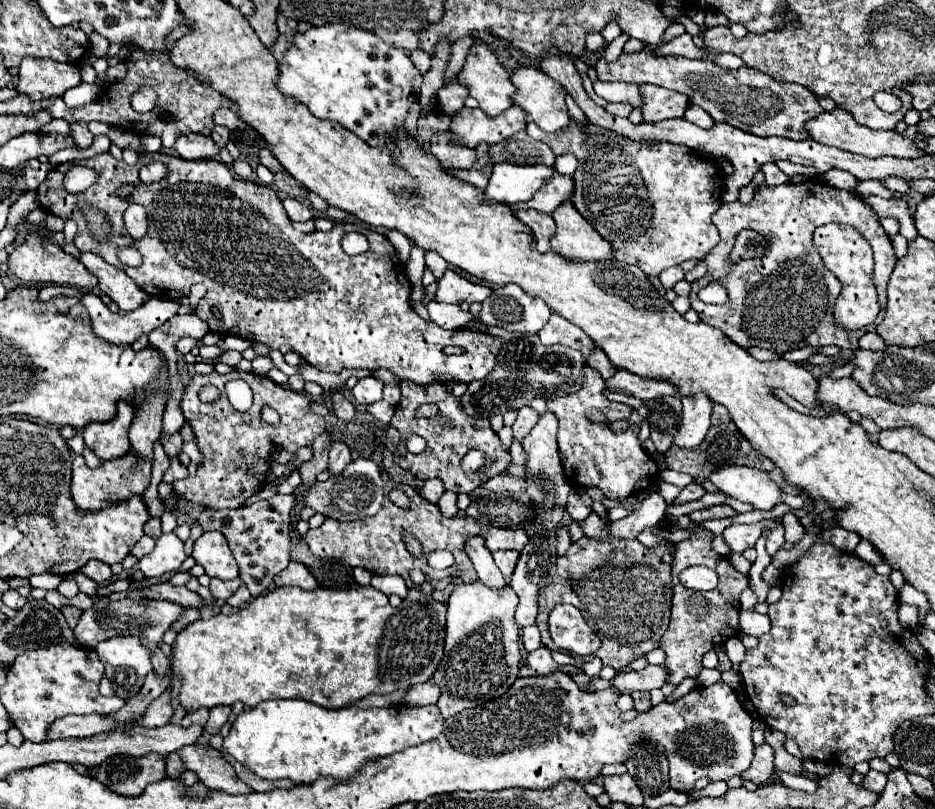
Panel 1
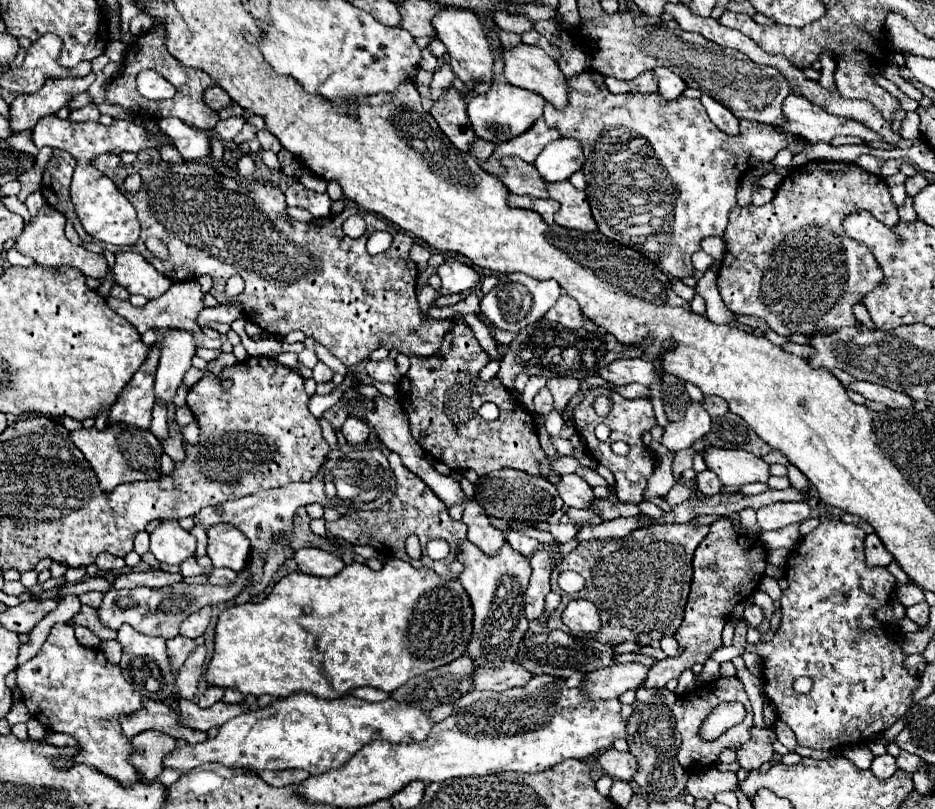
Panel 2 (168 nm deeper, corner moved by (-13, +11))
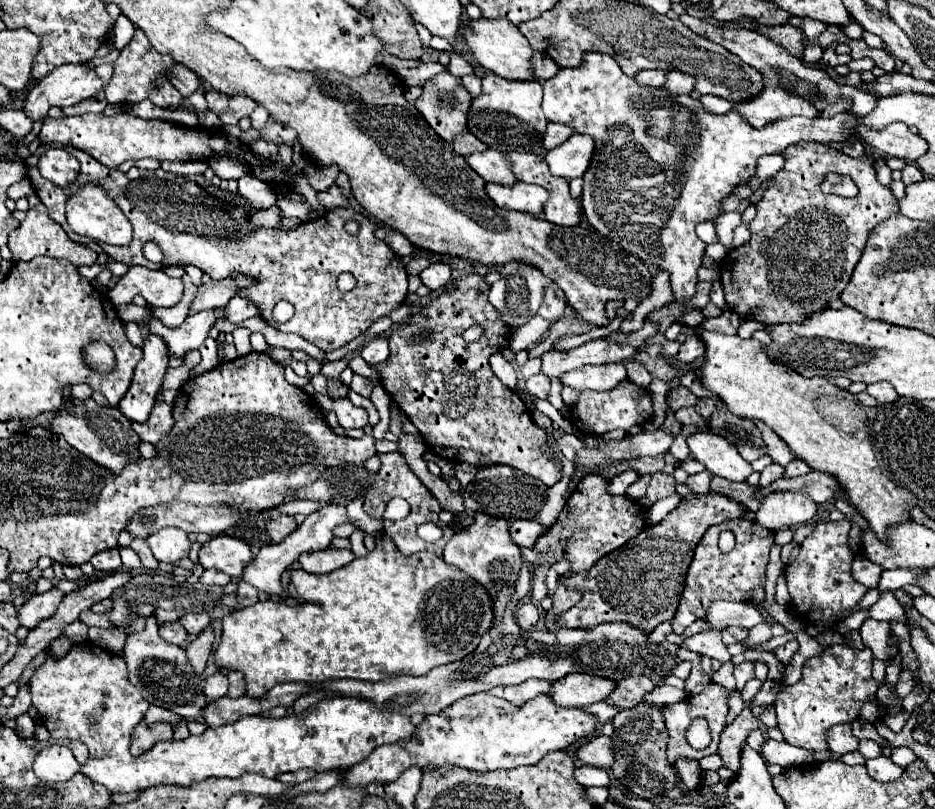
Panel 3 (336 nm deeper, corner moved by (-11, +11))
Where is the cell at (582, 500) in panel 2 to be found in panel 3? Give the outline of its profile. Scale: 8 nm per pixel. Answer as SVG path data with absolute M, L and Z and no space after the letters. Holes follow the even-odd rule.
M464 274L454 280L452 288L444 290L444 294L426 304L418 314L412 314L408 322L392 328L390 358L386 362L372 364L372 368L382 378L380 382L384 390L418 428L420 436L436 456L448 462L468 462L476 468L486 464L510 464L512 468L542 480L546 486L554 486L560 480L560 468L552 464L540 450L540 446L546 446L546 430L530 418L530 410L520 396L504 386L490 368L490 356L508 344L512 330L506 326L506 322L502 322L500 312L488 302L488 290L490 286L480 274ZM474 324L482 326L484 334L476 342L464 342L462 332Z

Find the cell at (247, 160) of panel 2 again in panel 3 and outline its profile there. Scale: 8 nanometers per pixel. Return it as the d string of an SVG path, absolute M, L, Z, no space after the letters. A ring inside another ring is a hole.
M246 174L244 178L238 180L238 194L254 210L266 210L266 208L276 204L274 190L266 182L262 182L250 174Z

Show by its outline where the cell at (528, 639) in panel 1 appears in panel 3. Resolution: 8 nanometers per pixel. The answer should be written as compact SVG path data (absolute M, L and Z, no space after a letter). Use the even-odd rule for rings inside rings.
M548 564L546 566L540 566L536 572L534 572L534 578L532 578L532 592L530 592L530 596L534 598L534 604L538 604L546 594L548 594L548 590L546 590L546 572L548 572Z

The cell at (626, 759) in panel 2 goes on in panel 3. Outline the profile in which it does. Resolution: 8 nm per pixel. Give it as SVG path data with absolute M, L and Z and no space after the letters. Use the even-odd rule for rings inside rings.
M596 736L584 746L576 750L576 758L586 764L586 766L596 766L596 768L610 768L614 762L614 752L612 752L612 740L608 736Z

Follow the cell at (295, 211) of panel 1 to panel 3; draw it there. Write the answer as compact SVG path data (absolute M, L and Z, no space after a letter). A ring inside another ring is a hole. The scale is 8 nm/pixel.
M333 184L326 192L318 192L318 200L322 206L332 208L332 206L342 206L346 208L349 203L349 197L344 196L339 187Z

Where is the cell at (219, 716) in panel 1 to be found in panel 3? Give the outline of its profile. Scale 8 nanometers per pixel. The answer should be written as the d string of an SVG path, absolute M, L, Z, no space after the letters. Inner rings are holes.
M228 672L228 680L230 680L230 688L228 688L230 698L238 698L246 692L246 680L242 672Z

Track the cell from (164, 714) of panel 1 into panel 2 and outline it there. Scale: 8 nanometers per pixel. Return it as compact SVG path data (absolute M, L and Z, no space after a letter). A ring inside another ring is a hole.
M198 646L192 656L188 656L186 666L176 676L176 700L192 700L202 674L202 664L206 658L206 648Z

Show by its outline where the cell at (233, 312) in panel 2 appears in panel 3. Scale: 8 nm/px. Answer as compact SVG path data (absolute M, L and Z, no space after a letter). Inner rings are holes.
M234 296L234 300L230 300L230 304L226 306L226 310L228 310L228 320L232 324L238 324L238 322L242 322L246 318L254 318L254 316L260 314L260 310L256 308L256 304L250 302L244 296Z

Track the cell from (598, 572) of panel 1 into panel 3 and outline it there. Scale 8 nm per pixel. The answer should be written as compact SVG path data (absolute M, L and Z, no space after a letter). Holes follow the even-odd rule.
M696 494L682 502L658 526L642 530L634 540L598 560L590 572L564 576L568 588L582 592L582 600L570 608L558 624L562 628L592 628L600 622L628 622L652 632L660 622L674 616L682 596L694 548L704 532L726 520L744 516L744 508L724 494Z

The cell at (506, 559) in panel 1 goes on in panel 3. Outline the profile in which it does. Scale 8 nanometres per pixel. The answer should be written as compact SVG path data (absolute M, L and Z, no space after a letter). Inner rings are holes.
M530 518L530 520L514 520L510 526L510 536L512 540L520 546L520 548L532 548L534 540L546 530L546 526L542 522L538 522L538 518Z

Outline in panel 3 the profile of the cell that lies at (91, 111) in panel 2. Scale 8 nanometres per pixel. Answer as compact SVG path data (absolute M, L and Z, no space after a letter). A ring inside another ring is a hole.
M100 92L98 96L94 96L94 98L90 98L90 100L84 100L84 102L76 104L76 106L64 108L62 112L64 112L64 114L86 114L86 112L104 112L104 108L106 108L106 106L108 106L108 102L106 102L104 94Z

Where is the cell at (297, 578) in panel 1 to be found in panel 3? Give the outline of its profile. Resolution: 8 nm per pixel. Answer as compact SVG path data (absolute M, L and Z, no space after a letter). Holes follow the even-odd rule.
M326 548L326 550L302 554L298 562L302 564L302 570L306 570L306 572L312 572L312 574L328 574L328 572L334 572L334 570L346 566L354 558L356 556L352 554L352 550Z

